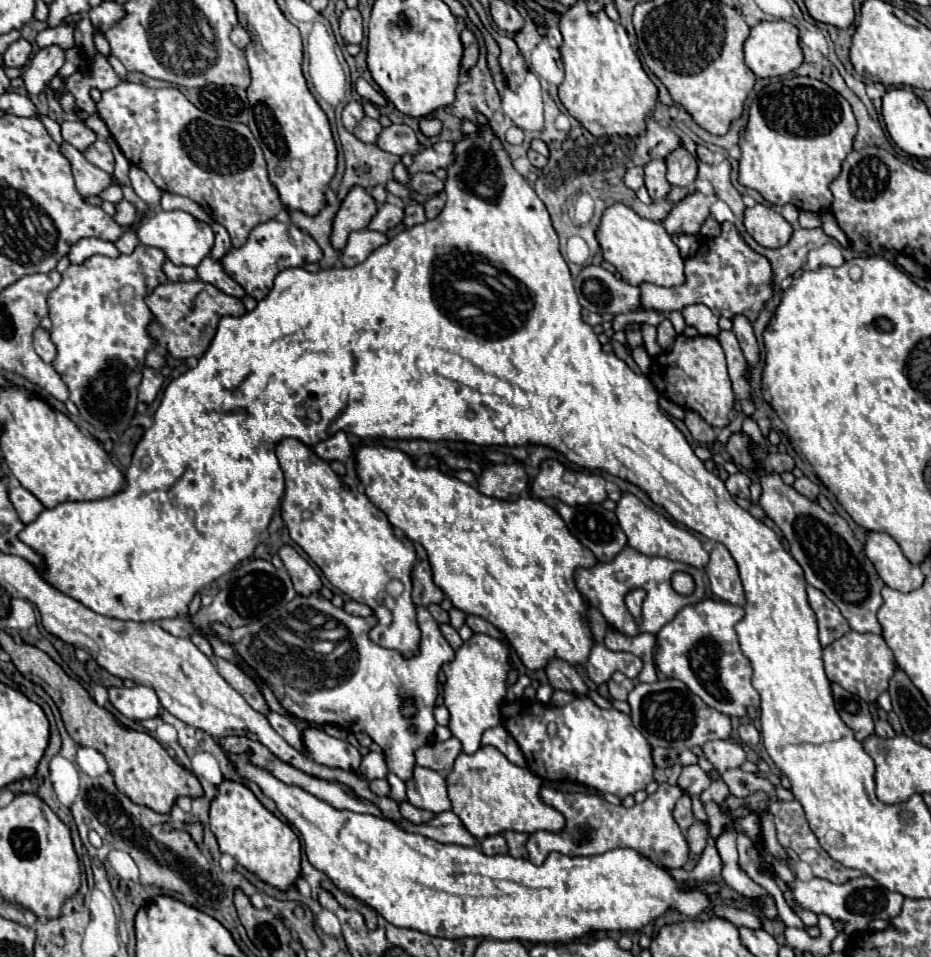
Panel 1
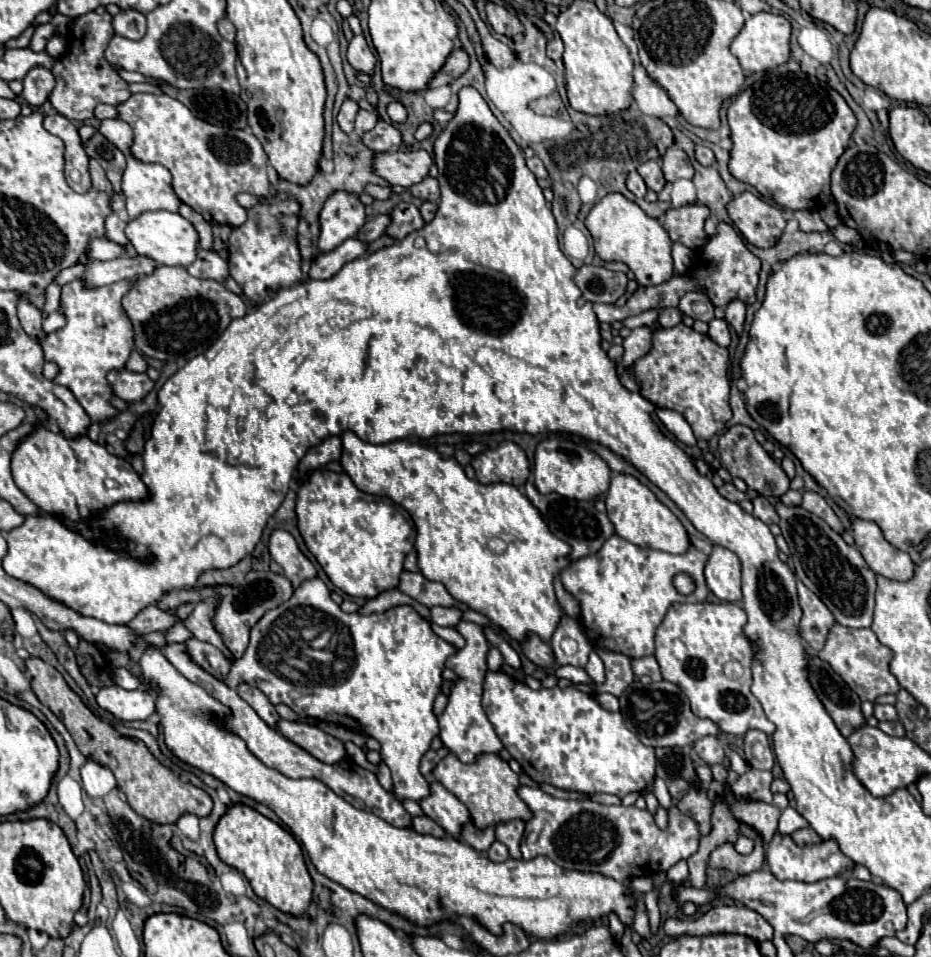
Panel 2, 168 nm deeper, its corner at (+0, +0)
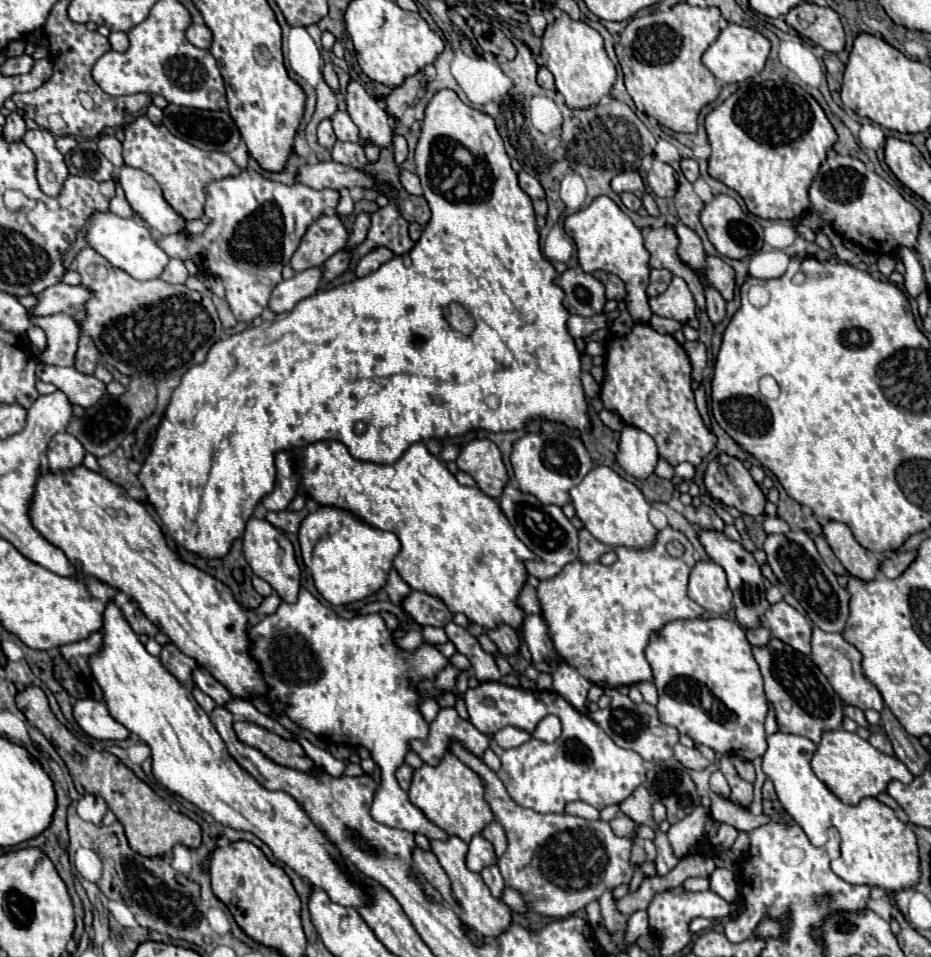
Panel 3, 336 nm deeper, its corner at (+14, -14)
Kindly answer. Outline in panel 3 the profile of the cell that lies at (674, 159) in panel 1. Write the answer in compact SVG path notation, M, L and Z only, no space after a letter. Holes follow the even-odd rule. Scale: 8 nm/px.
M654 160L652 168L648 170L648 186L656 196L674 196L676 194L676 178L672 166Z

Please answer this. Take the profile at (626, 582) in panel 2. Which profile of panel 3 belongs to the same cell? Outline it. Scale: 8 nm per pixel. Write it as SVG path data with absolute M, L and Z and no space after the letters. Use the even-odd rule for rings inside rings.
M666 526L656 534L656 542L650 548L624 548L624 546L606 546L600 540L596 540L586 528L578 530L580 538L580 556L576 562L566 564L560 574L556 574L550 580L542 580L538 584L538 600L542 608L542 618L548 626L548 636L554 644L556 654L576 668L588 682L598 686L632 686L638 682L652 682L652 668L646 660L646 646L650 642L650 634L664 628L664 624L674 620L698 620L704 614L704 608L688 598L688 574L694 568L694 548L690 540L678 532ZM680 540L684 544L684 556L672 558L666 552L666 542ZM606 552L616 552L616 562L610 566L602 566L598 558Z

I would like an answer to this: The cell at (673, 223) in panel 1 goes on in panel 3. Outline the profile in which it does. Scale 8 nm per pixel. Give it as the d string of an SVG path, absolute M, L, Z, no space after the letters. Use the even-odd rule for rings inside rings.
M672 226L652 228L650 232L644 234L644 246L646 246L646 250L650 252L650 262L648 262L648 266L650 266L650 268L664 268L664 270L670 270L674 276L680 276L680 278L688 284L688 288L690 288L690 292L692 292L692 296L694 296L698 308L704 310L704 306L706 306L706 304L704 304L704 286L702 286L700 278L696 276L696 272L692 272L684 262L680 262L680 258L678 258L678 254L676 254L678 236L674 234L674 228L672 228Z

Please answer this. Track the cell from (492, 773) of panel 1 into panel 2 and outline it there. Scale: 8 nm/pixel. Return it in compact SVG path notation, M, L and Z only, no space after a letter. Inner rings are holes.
M448 754L436 764L432 774L448 792L452 792L470 810L472 824L480 830L510 820L528 822L532 818L530 808L522 802L522 798L518 798L518 774L514 774L508 762L502 760L498 754L482 754L476 764L462 764L458 758L454 758L454 754Z

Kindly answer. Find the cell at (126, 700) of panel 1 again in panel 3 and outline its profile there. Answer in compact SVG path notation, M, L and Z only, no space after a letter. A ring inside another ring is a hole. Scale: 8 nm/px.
M92 698L78 700L72 708L72 714L78 726L96 740L124 740L130 736L128 728L110 716L104 702Z

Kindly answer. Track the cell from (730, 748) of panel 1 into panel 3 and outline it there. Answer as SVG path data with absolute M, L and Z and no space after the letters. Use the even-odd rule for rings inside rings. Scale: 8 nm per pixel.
M676 744L674 756L690 770L704 770L706 766L710 766L710 762L696 748L686 748L682 744Z

